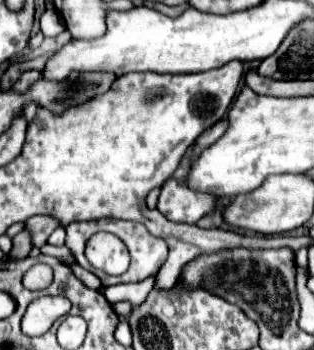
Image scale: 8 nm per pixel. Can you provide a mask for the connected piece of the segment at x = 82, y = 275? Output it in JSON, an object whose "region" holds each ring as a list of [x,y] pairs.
{"region":[[[71,264],[71,270],[73,270],[73,274],[85,284],[85,286],[89,286],[89,288],[95,288],[95,290],[99,290],[101,288],[101,282],[99,282],[99,278],[95,276],[95,274],[91,274],[89,270],[85,270],[85,268],[81,268],[79,264]]]}

